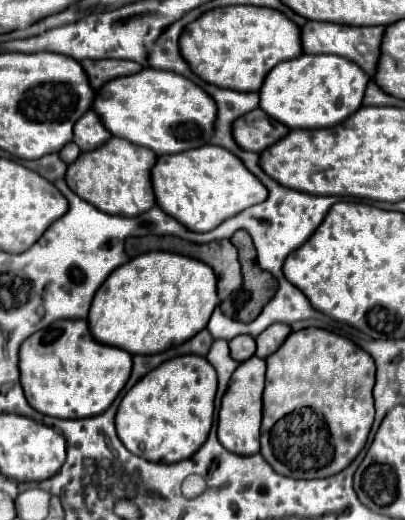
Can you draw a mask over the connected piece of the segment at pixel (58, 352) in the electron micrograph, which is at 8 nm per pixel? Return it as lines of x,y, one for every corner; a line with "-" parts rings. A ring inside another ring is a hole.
56,320
20,346
20,380
30,406
54,418
98,416
114,402
132,370
132,356
96,342
86,320

